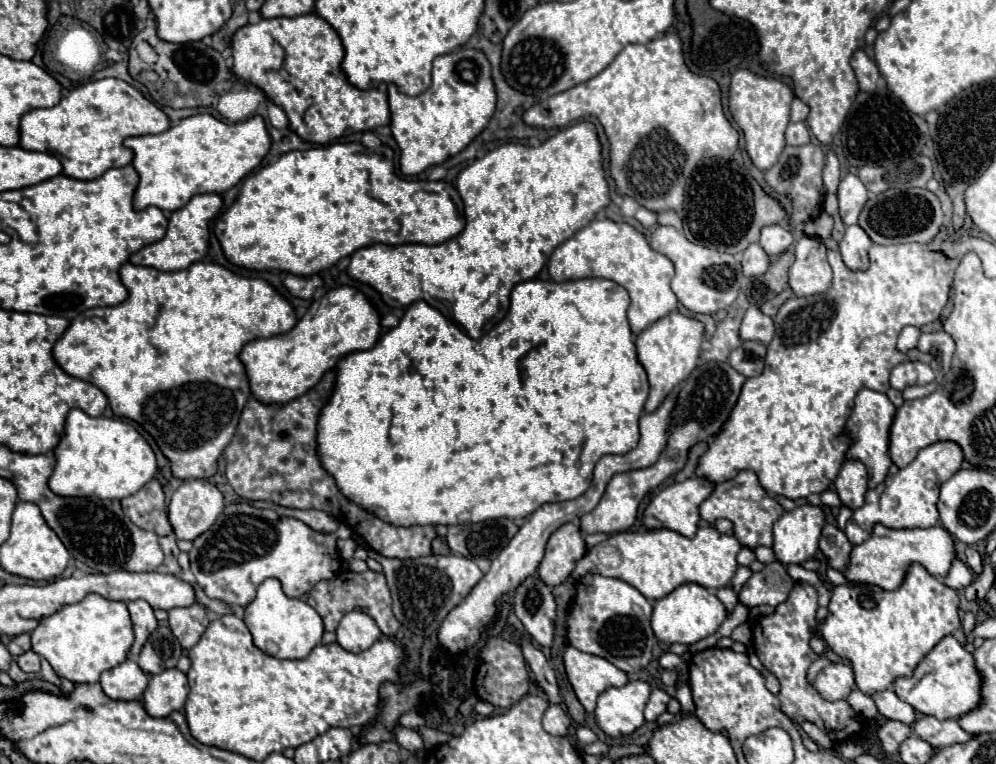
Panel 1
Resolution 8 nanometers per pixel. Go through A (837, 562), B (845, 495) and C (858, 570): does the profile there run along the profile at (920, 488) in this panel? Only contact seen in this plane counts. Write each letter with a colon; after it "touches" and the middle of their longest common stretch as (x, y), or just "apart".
A: touches (847, 538)
B: touches (863, 501)
C: touches (894, 528)

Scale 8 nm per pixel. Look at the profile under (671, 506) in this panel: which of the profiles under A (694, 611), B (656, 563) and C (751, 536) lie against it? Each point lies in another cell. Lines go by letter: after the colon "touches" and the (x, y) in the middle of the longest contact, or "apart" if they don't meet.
A: apart
B: touches (673, 531)
C: touches (703, 501)

